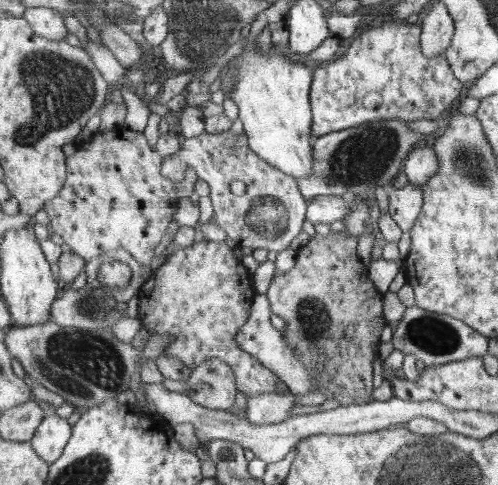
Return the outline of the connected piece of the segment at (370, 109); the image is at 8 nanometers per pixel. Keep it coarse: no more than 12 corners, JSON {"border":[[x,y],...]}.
{"border":[[422,26],[314,69],[313,134],[439,118],[463,92]]}

